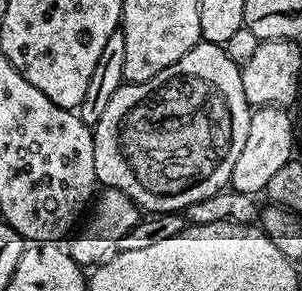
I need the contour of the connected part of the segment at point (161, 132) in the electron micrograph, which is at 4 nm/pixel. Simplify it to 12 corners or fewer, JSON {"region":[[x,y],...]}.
{"region":[[201,41],[125,81],[92,133],[97,184],[141,212],[225,190],[253,108]]}

